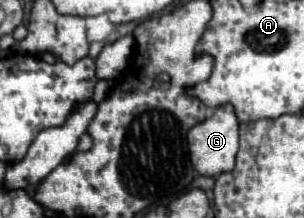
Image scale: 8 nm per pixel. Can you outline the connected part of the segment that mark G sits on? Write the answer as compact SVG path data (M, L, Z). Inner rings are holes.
M230 104L216 108L208 120L196 124L190 130L188 152L190 152L192 166L196 166L196 172L202 176L220 176L234 168L234 158L238 152L238 120ZM194 150L196 150L196 156L194 156Z

